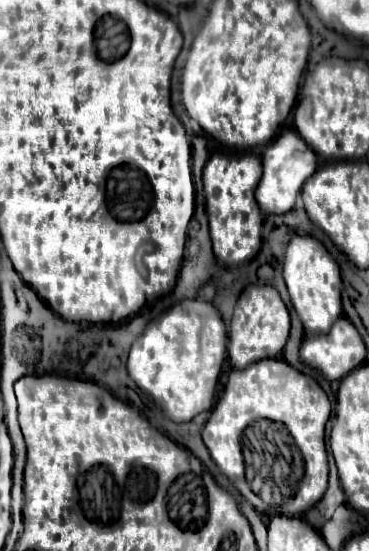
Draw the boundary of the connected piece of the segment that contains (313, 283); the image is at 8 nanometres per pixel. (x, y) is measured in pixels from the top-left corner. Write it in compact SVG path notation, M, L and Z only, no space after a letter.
M295 235L287 245L283 277L303 329L307 333L329 331L331 323L341 317L341 275L329 251L309 235Z

